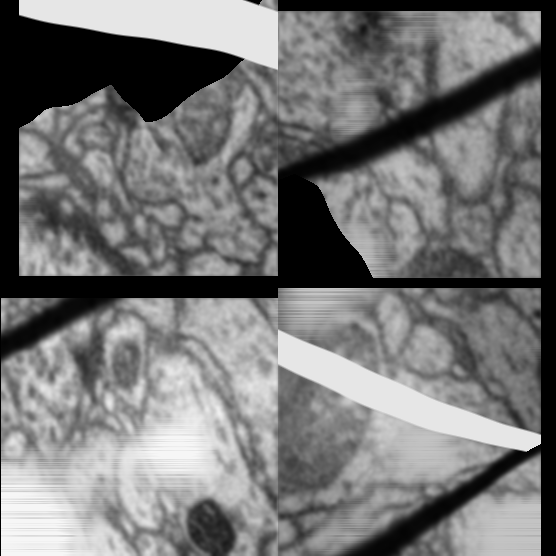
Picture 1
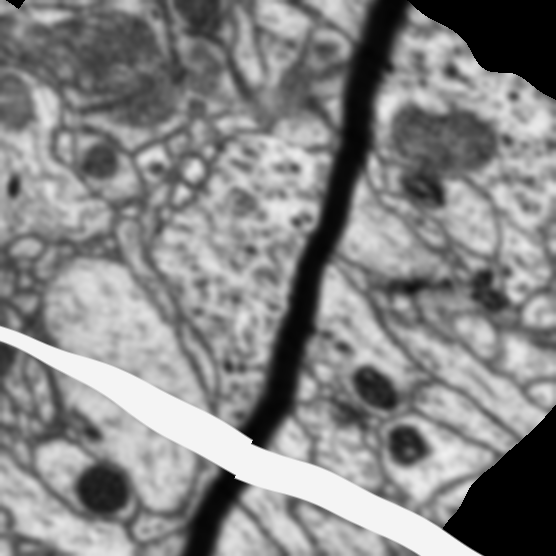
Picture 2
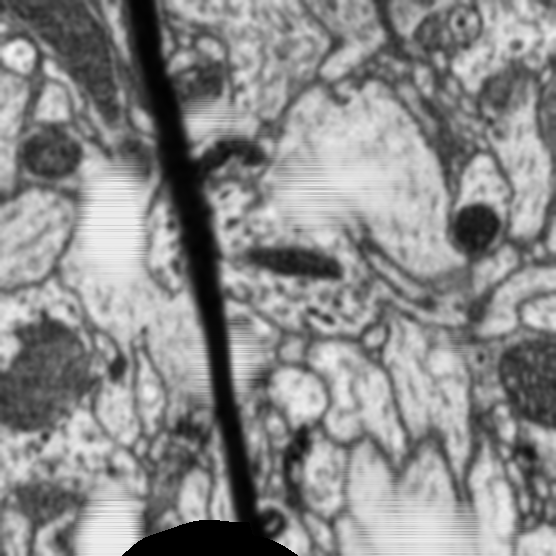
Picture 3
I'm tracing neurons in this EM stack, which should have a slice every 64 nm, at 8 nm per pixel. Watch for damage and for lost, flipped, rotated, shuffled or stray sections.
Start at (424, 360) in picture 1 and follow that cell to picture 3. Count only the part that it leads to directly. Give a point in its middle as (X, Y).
(51, 107)

